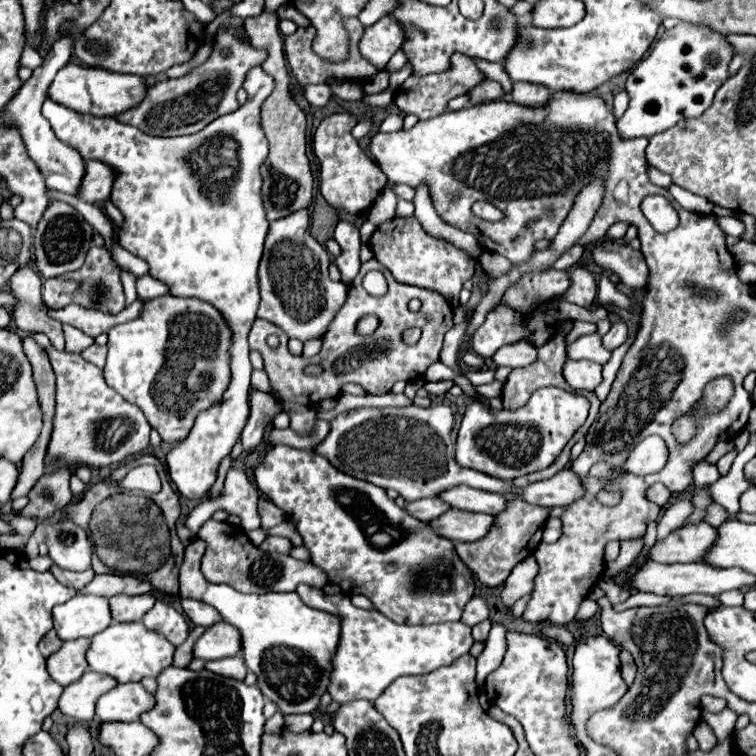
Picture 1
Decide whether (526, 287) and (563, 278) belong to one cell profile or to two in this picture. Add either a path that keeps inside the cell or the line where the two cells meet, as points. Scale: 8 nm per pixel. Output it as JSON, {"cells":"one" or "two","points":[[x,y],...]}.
{"cells":"one","points":[[528,289],[559,286]]}

